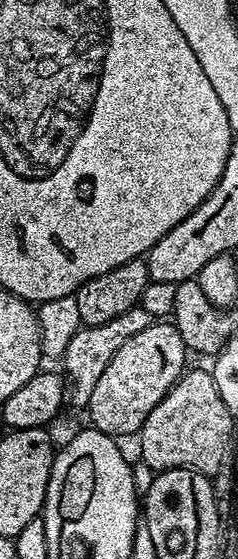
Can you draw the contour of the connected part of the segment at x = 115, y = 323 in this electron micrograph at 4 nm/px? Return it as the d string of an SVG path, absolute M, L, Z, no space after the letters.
M135 307L124 311L124 315L116 315L116 319L103 325L82 325L77 329L72 341L68 343L66 353L60 358L60 364L63 365L61 368L64 370L64 381L68 386L69 404L71 401L74 405L89 406L92 387L96 387L96 379L104 375L104 367L108 367L112 355L116 355L116 351L124 347L124 343L128 343L132 335L140 335L140 331L144 331L144 327L148 327L151 323L152 319L148 311Z

